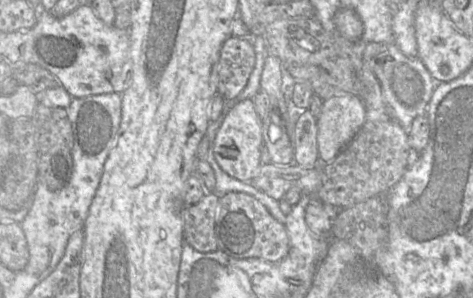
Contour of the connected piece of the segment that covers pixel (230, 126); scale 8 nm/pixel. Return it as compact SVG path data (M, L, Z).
M246 99L237 102L226 113L212 143L212 149L216 162L224 172L237 180L250 182L262 165L263 145L262 120L256 112L253 101Z

